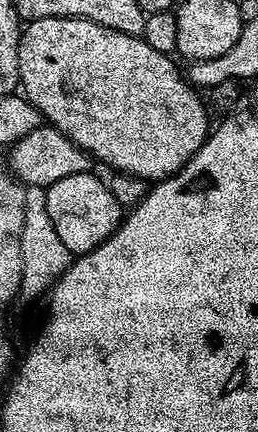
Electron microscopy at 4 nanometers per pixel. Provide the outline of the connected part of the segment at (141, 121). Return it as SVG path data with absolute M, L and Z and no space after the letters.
M65 16L38 18L37 20L27 21L26 27L20 33L20 49L18 50L19 87L22 89L23 95L28 97L29 102L40 111L41 117L51 127L58 129L62 134L66 134L66 138L70 138L82 151L87 152L93 161L100 163L101 160L102 163L109 164L113 173L137 176L143 180L155 182L180 172L182 166L186 166L186 162L190 162L190 158L194 158L194 154L207 140L210 131L210 123L208 124L210 113L206 107L205 97L189 83L183 71L179 72L176 69L176 64L172 59L173 57L169 53L154 50L140 36L122 34L118 30L98 26L89 20L66 18Z

